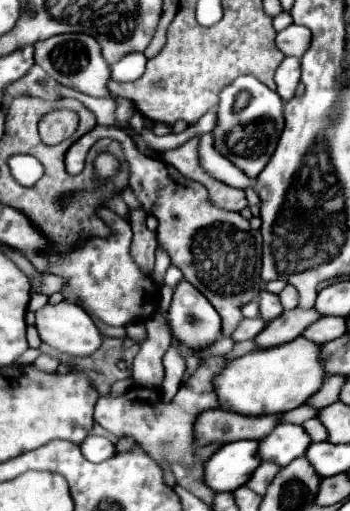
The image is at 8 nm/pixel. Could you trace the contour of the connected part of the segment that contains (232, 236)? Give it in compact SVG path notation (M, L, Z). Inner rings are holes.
M97 125L77 143L73 143L65 155L65 167L71 175L83 171L87 151L103 137L121 139L127 163L131 167L131 189L137 195L141 207L159 221L155 231L159 245L167 247L171 263L179 267L185 279L195 285L217 309L223 319L223 335L229 337L243 319L241 307L257 299L261 291L261 233L253 231L249 221L239 213L211 205L207 189L201 183L185 179L169 163L143 155L135 147L133 139L117 127Z

